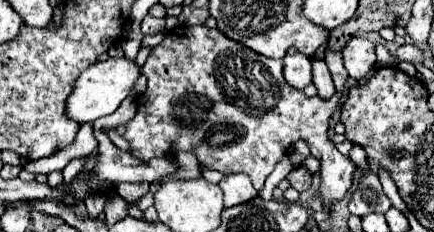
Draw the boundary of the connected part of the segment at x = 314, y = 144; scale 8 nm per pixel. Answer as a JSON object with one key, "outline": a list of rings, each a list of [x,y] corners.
{"outline":[[[207,25],[175,27],[167,31],[165,41],[153,47],[153,53],[141,67],[143,75],[147,77],[147,89],[137,97],[137,113],[125,125],[127,131],[123,139],[129,141],[129,153],[137,159],[169,159],[175,157],[179,151],[187,151],[199,159],[199,165],[203,169],[217,169],[223,175],[249,175],[257,191],[261,191],[265,179],[271,175],[271,171],[289,151],[289,147],[303,139],[309,145],[311,155],[315,155],[321,161],[321,193],[325,197],[323,209],[331,211],[331,207],[349,191],[357,167],[349,157],[343,157],[337,151],[335,143],[329,139],[329,121],[341,101],[347,83],[347,73],[341,63],[341,51],[326,50],[325,61],[334,81],[335,95],[331,99],[307,97],[301,89],[285,85],[283,59],[263,57],[257,51],[241,45],[239,41],[225,37],[219,29],[209,29]]]}

